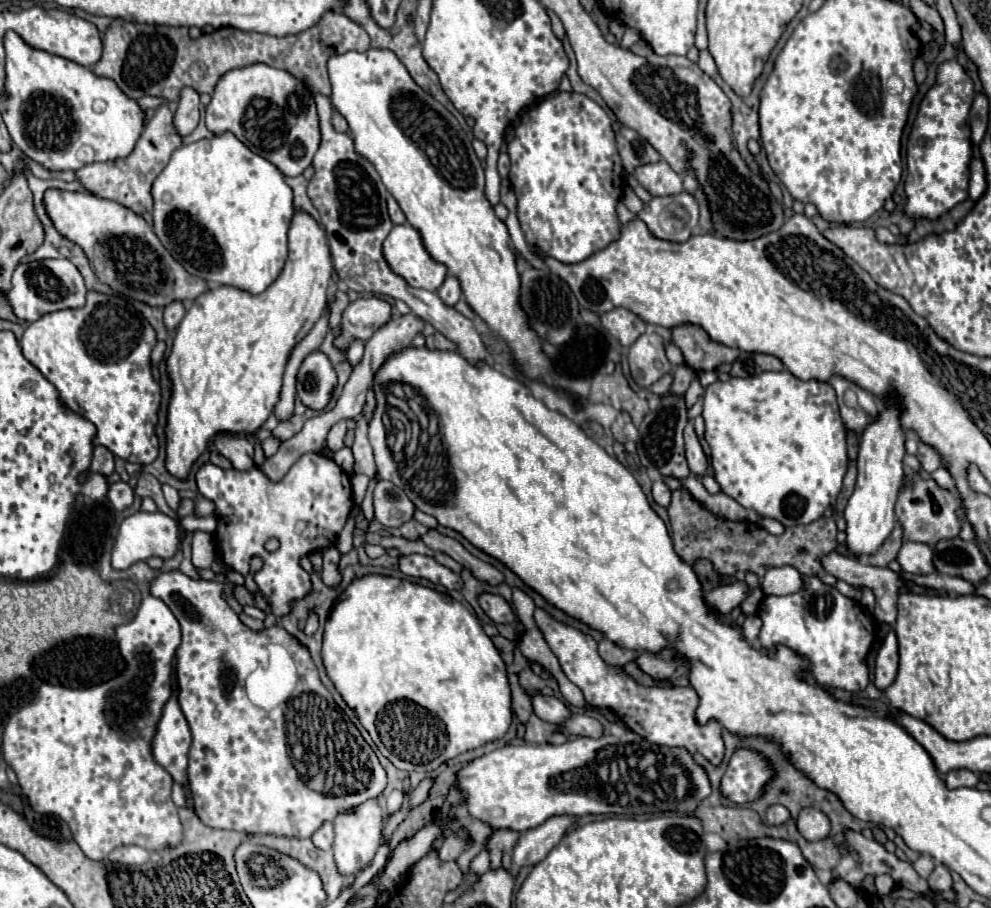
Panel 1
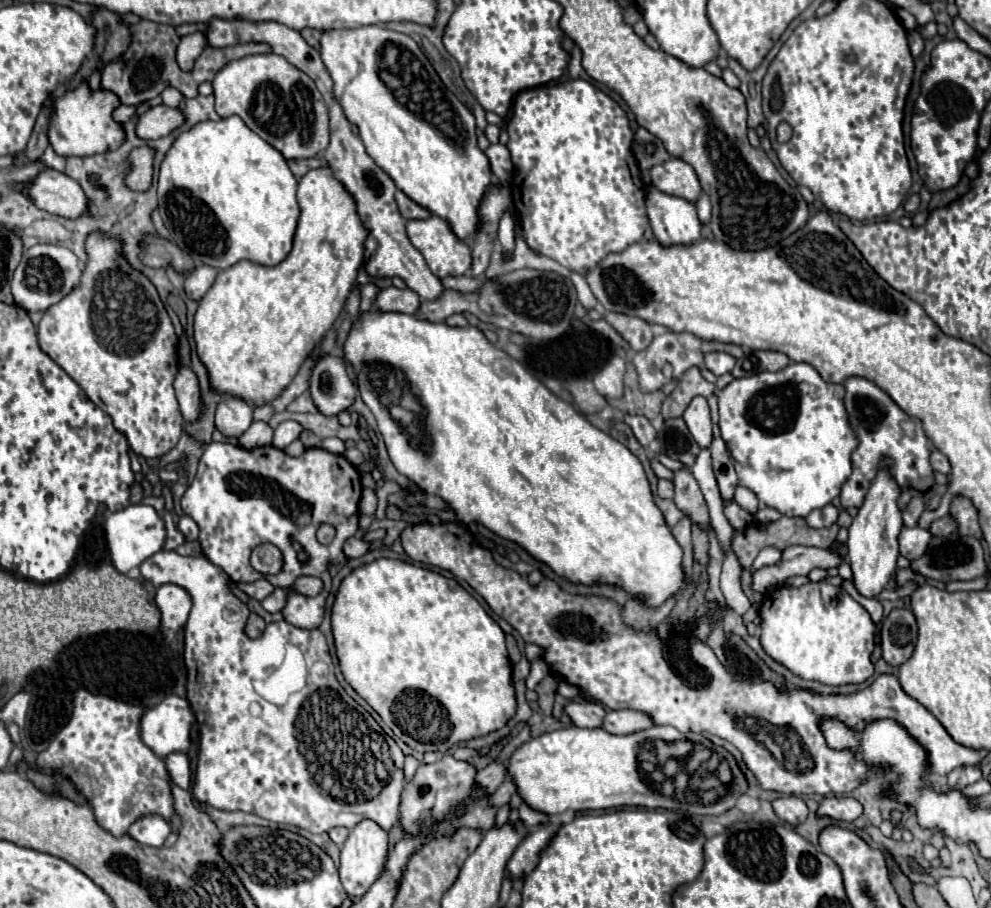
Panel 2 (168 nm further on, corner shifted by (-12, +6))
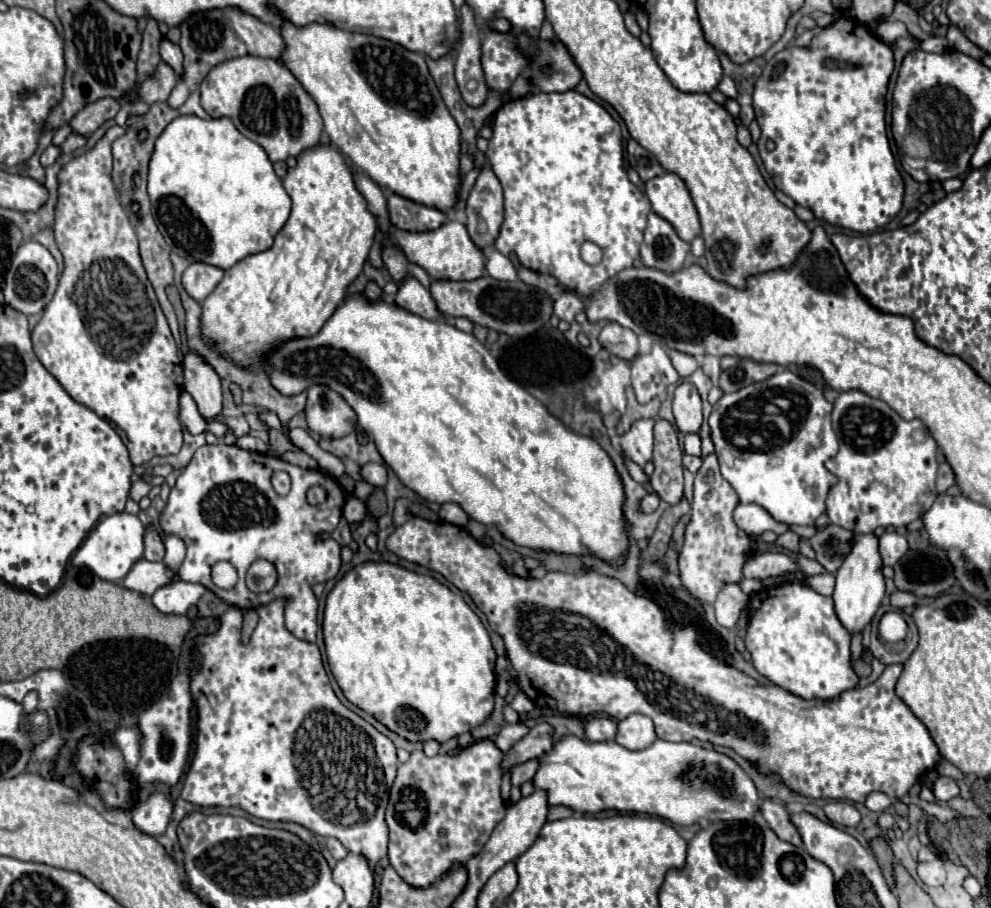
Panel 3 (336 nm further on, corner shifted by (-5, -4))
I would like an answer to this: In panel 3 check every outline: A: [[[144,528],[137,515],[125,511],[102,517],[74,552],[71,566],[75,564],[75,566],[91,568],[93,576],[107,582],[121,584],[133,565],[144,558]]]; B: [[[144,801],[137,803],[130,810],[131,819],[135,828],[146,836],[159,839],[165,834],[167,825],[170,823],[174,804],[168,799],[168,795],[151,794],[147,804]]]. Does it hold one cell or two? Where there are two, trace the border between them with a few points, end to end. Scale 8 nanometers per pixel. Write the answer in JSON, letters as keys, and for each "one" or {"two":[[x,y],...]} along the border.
{"A":"one","B":"one"}

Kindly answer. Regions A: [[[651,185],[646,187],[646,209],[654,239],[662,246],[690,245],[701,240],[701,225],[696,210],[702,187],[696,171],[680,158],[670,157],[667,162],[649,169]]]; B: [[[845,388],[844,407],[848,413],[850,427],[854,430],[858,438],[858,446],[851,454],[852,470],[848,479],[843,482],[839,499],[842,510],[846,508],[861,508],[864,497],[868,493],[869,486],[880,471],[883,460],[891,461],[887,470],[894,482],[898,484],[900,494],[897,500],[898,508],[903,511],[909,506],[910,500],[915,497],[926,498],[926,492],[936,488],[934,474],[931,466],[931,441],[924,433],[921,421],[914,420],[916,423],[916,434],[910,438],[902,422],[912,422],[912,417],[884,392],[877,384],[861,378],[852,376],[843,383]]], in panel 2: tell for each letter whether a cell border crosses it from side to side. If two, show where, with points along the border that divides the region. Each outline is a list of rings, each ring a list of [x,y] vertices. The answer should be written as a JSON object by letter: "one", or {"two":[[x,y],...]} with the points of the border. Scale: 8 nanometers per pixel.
{"A":{"two":[[652,186],[665,193],[682,197],[695,205]]},"B":"one"}

